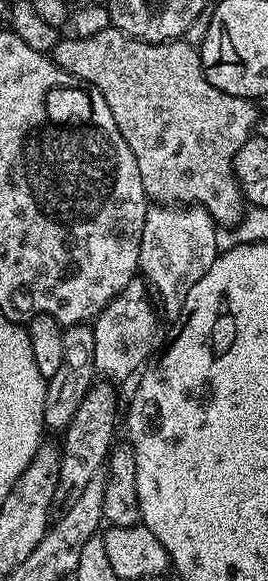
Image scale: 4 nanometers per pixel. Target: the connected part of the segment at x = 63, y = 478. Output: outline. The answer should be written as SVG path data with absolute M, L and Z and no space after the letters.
M96 381L85 400L81 400L81 408L77 408L67 429L62 431L57 489L53 491L53 507L56 511L62 512L71 507L85 493L85 487L104 473L107 457L117 441L115 429L121 426L121 402L119 406L119 398L111 386L114 385L110 381Z

